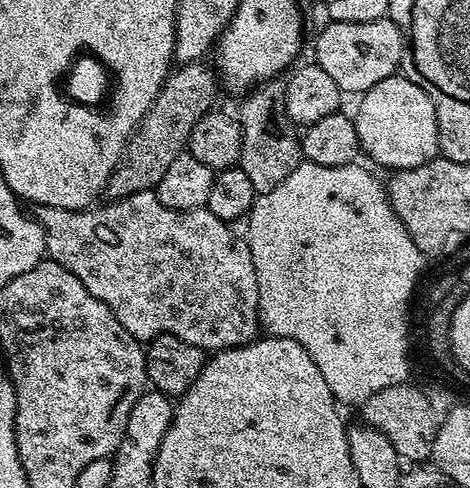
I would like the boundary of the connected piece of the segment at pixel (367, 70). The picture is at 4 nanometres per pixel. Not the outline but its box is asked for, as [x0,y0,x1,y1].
[313,19,404,94]

